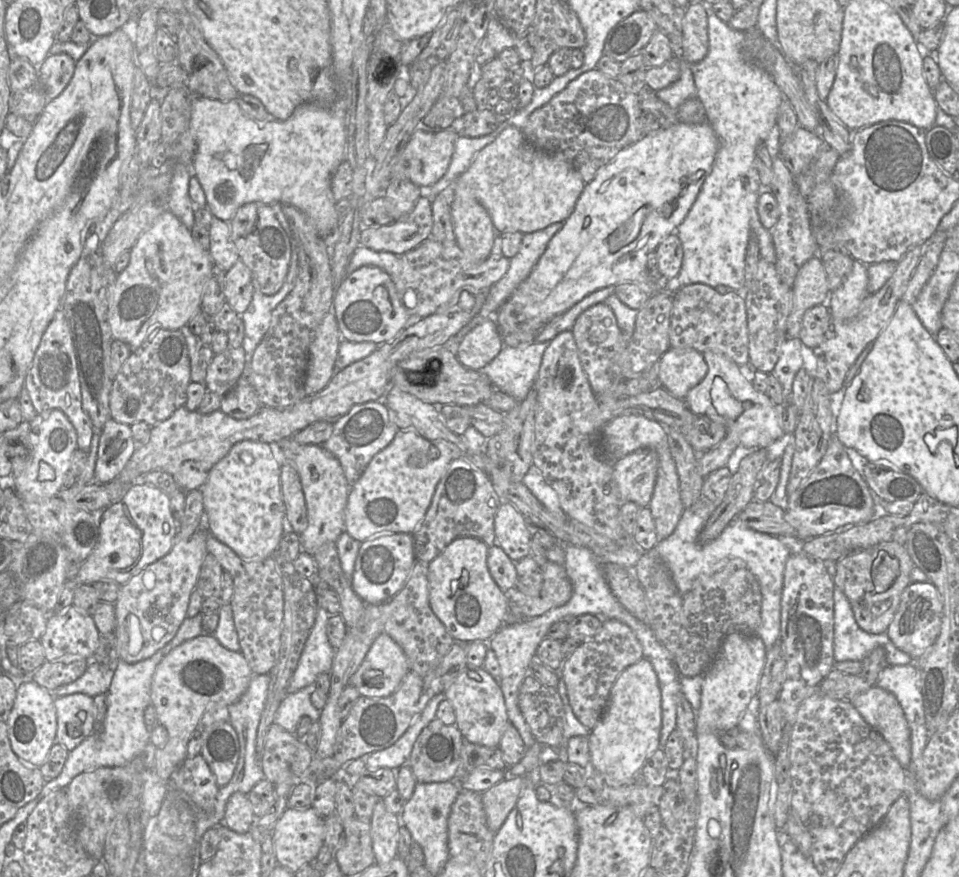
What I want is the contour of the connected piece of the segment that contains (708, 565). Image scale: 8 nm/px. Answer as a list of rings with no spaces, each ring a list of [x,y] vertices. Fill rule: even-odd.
[[[702,498],[692,506],[685,508],[675,530],[667,538],[659,540],[654,549],[669,568],[681,595],[690,591],[699,577],[715,573],[731,559],[742,559],[760,585],[761,620],[757,635],[769,650],[780,639],[783,576],[786,561],[793,551],[792,547],[786,540],[747,528],[737,519],[729,523],[716,539],[707,544],[700,544],[699,534],[715,507],[716,505],[712,502]]]

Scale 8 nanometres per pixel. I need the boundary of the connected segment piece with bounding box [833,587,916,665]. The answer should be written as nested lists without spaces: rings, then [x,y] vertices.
[[[834,587],[834,659],[835,662],[843,661],[862,661],[876,647],[883,647],[886,651],[886,660],[888,665],[907,665],[915,663],[907,653],[898,649],[887,635],[887,632],[881,634],[871,634],[859,627],[857,624],[850,602],[846,595],[838,587]]]

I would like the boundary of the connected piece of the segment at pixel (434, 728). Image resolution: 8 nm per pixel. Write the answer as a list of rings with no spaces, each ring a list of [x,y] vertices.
[[[441,720],[431,721],[417,737],[407,765],[420,783],[453,781],[460,764],[464,738],[455,725],[445,725]]]

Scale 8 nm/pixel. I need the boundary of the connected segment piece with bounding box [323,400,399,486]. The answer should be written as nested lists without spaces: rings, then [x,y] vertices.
[[[373,400],[354,405],[349,412],[335,421],[333,432],[323,446],[339,460],[349,485],[353,486],[373,456],[393,440],[398,430],[387,406]]]

